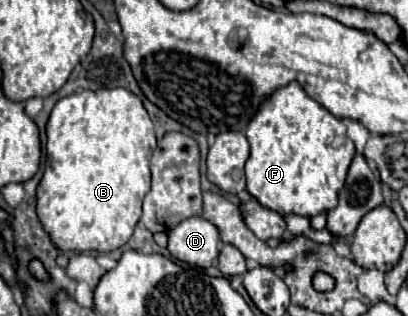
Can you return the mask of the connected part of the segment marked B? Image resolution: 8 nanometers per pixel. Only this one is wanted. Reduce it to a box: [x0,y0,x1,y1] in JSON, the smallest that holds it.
[37,89,157,253]

